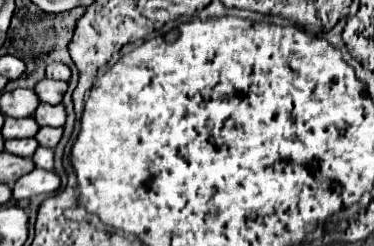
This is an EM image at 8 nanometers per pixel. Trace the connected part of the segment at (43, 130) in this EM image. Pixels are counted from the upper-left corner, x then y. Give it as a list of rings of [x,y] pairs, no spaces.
[[[40,127],[36,135],[40,147],[56,147],[60,137],[62,137],[62,129],[58,127]]]

